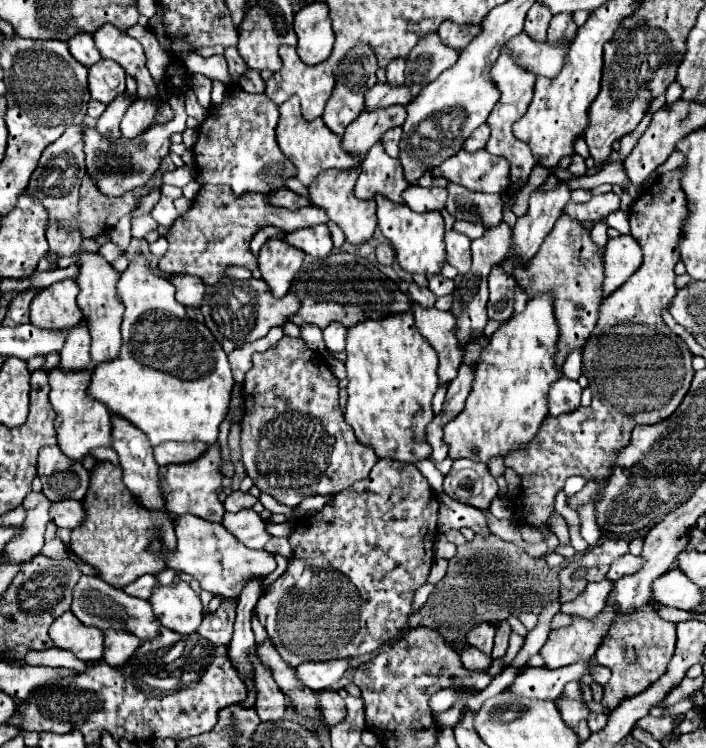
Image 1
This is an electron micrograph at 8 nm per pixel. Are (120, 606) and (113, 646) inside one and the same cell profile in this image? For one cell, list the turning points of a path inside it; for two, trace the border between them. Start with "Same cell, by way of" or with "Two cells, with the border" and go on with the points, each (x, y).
Two cells, with the border (103, 632), (111, 628), (113, 630), (129, 631), (129, 634), (136, 635), (138, 639), (141, 639), (141, 642)

